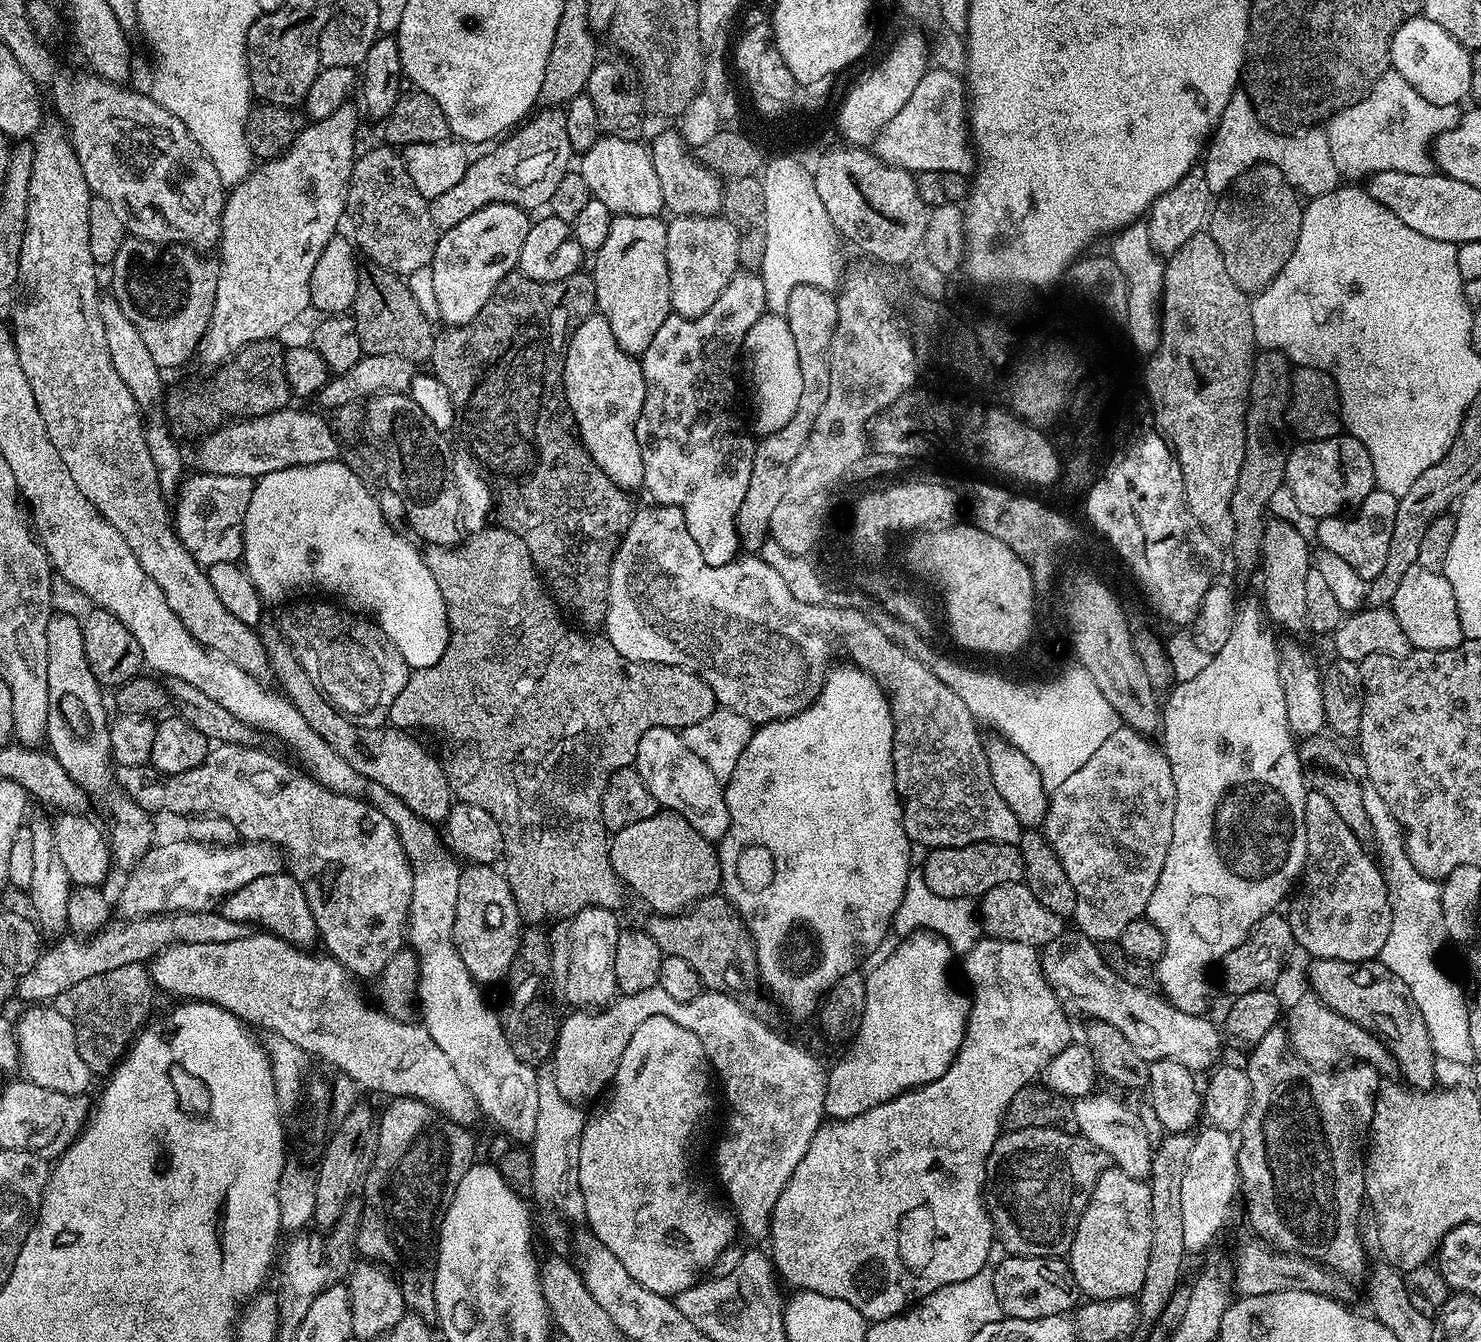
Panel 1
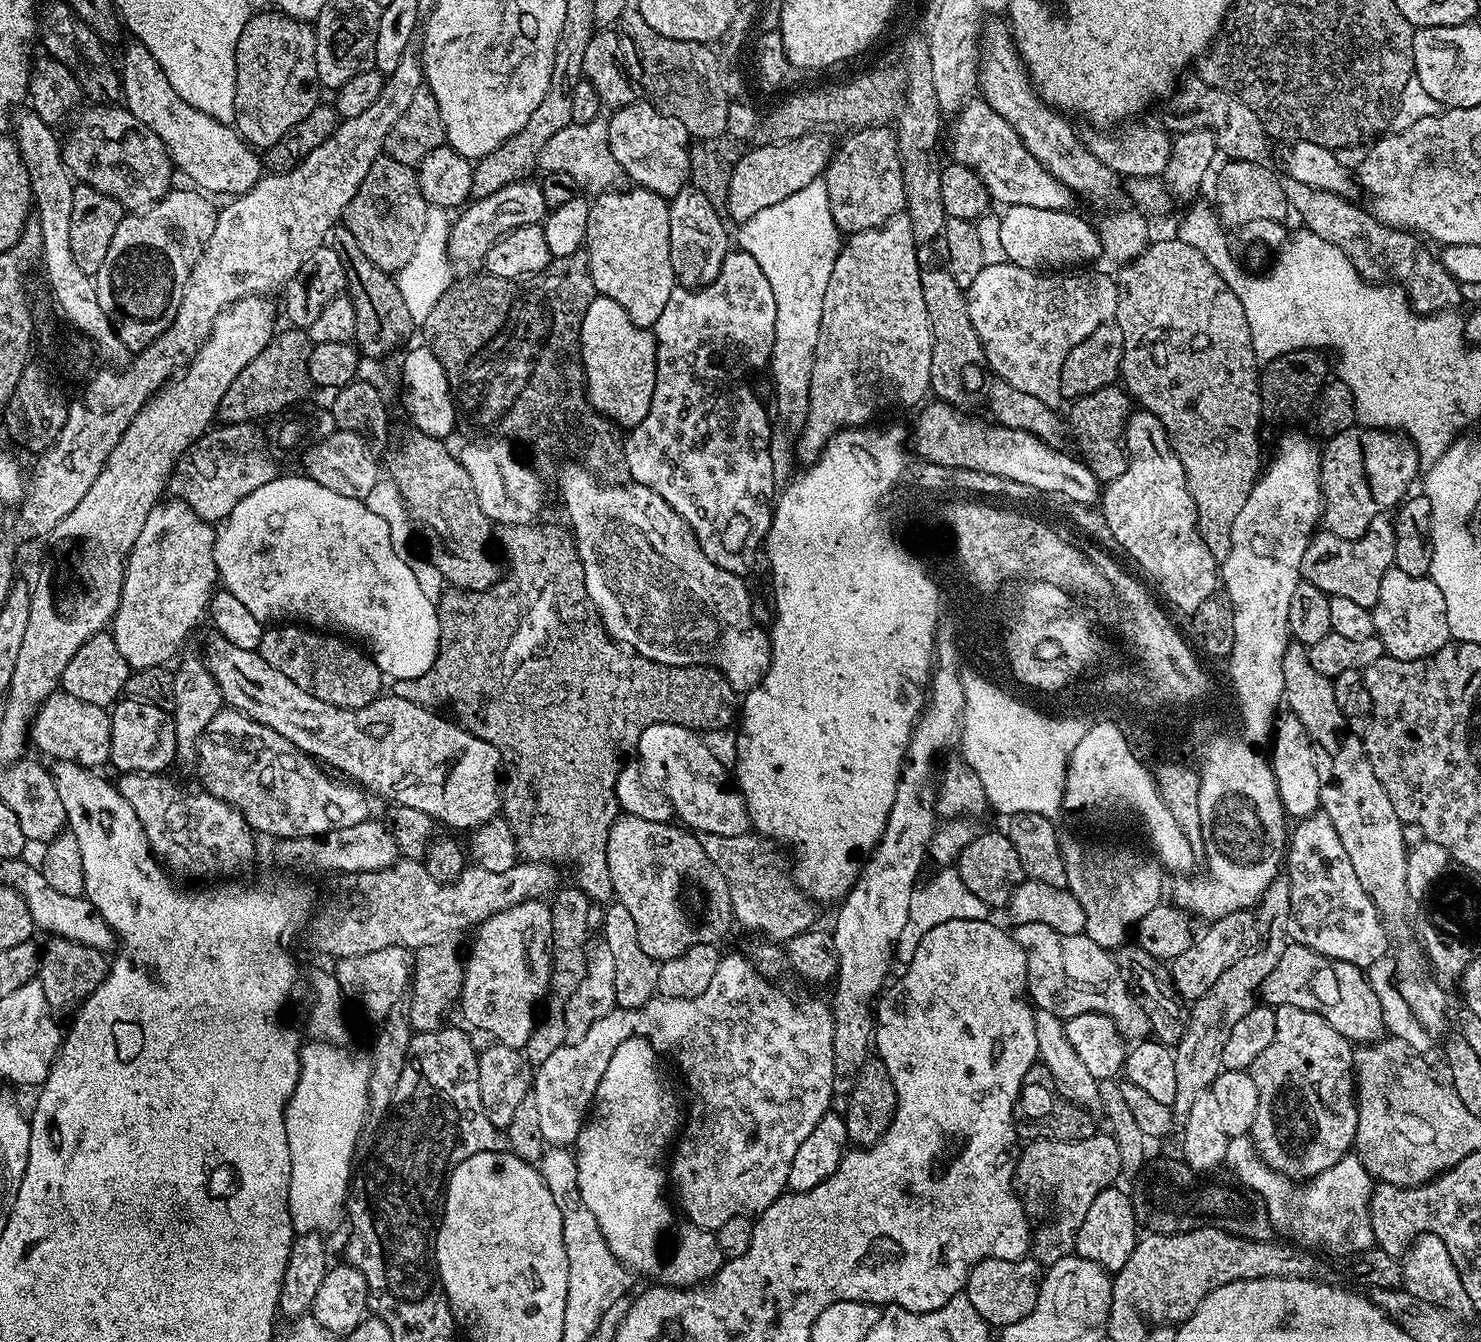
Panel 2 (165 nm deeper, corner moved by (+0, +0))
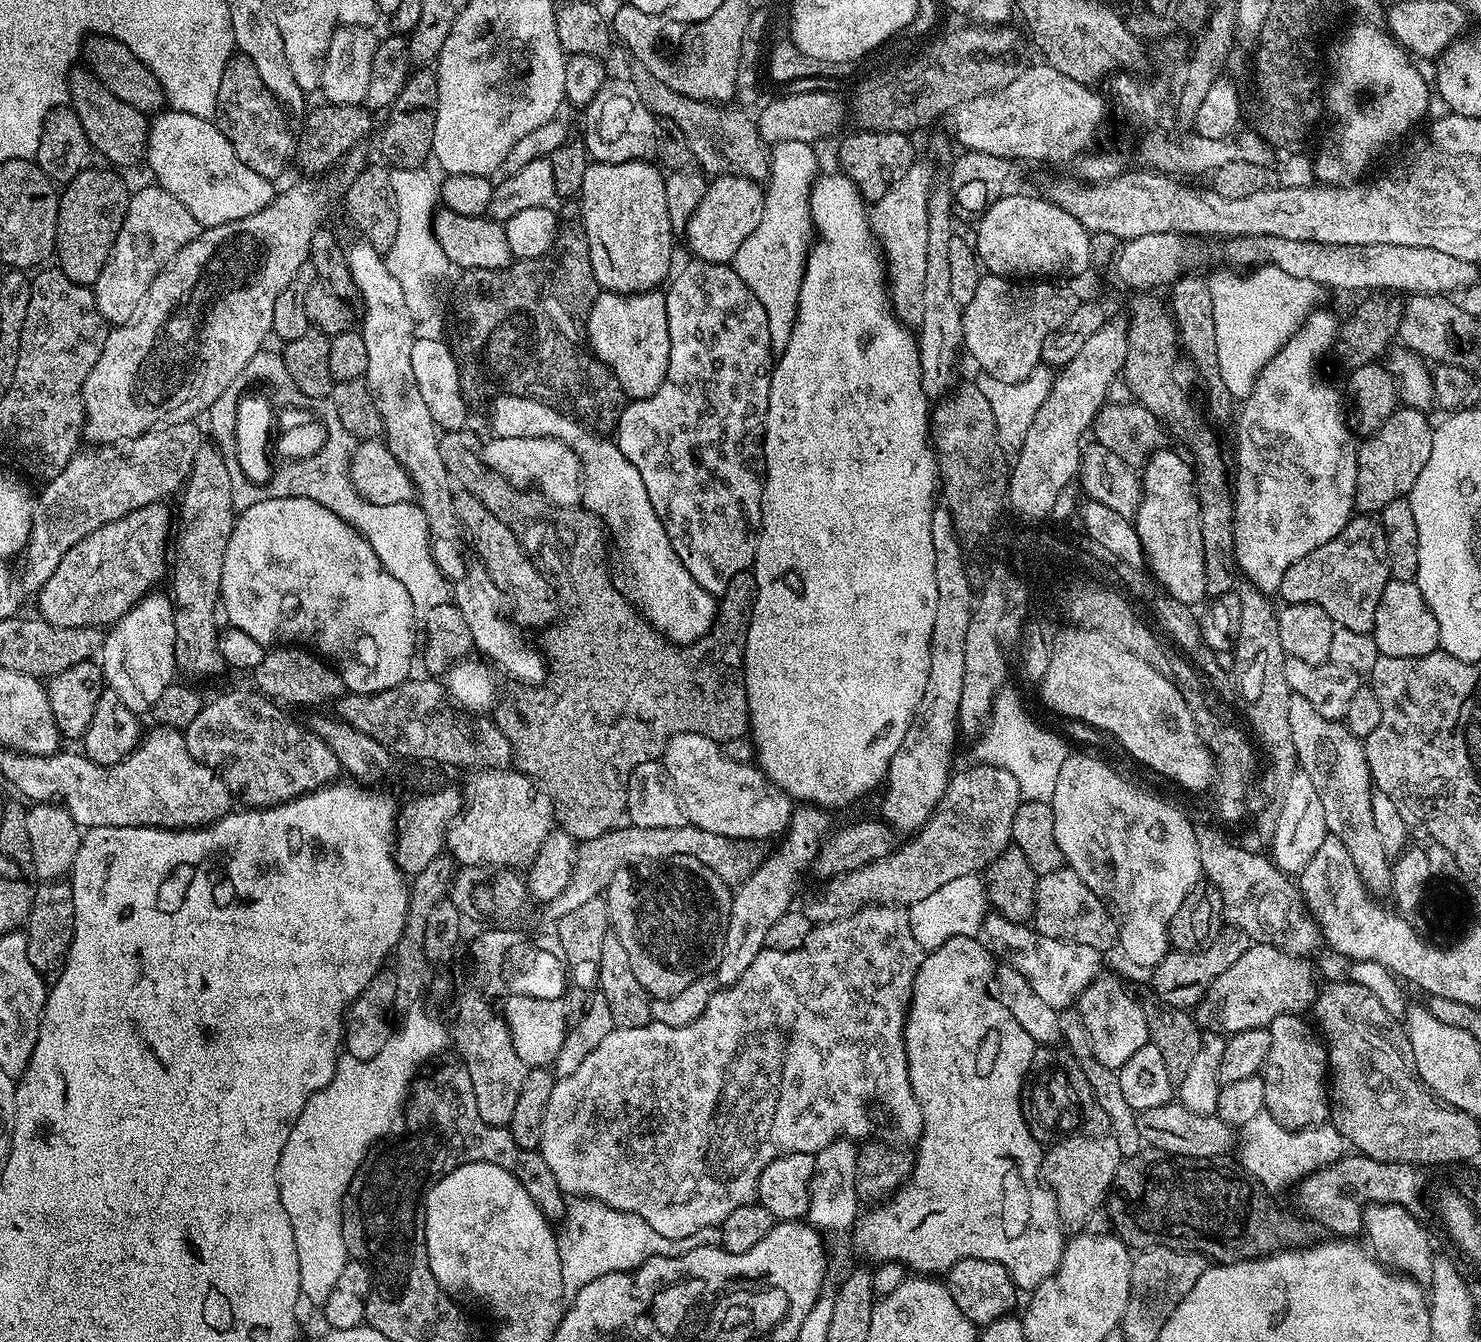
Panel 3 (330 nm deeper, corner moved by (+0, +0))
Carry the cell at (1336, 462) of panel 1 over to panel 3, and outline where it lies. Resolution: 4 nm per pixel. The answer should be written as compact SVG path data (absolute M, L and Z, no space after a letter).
M1407 406L1397 407L1390 419L1367 437L1359 445L1356 454L1356 508L1364 514L1379 514L1391 500L1397 497L1404 498L1409 495L1418 482L1418 474L1422 474L1422 466L1430 462L1430 450L1432 449L1433 425L1428 425L1425 413L1419 408L1409 408Z

